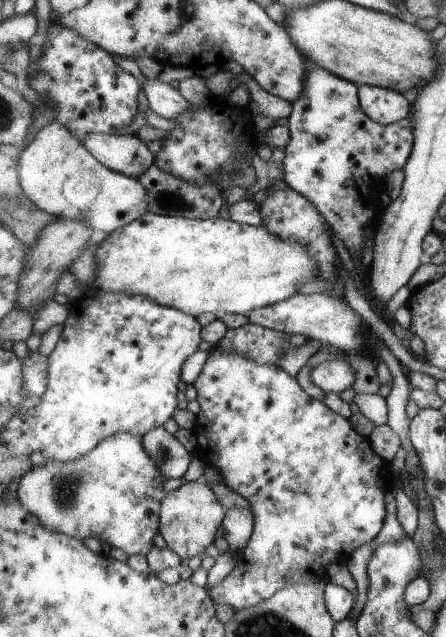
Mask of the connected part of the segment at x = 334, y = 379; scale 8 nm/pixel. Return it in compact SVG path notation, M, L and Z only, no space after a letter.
M344 359L323 361L314 366L310 372L310 380L326 393L353 389L356 376L358 376L356 368Z

